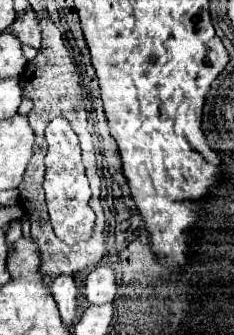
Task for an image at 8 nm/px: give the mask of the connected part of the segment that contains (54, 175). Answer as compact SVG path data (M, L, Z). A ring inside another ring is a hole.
M55 117L47 129L45 129L45 139L47 139L47 155L45 155L45 197L47 197L47 209L51 217L51 225L55 229L55 235L59 241L67 245L75 245L81 241L89 241L95 231L95 213L89 207L91 199L91 189L89 181L85 177L85 167L81 163L81 149L79 149L79 139L71 127L71 123L65 117Z

